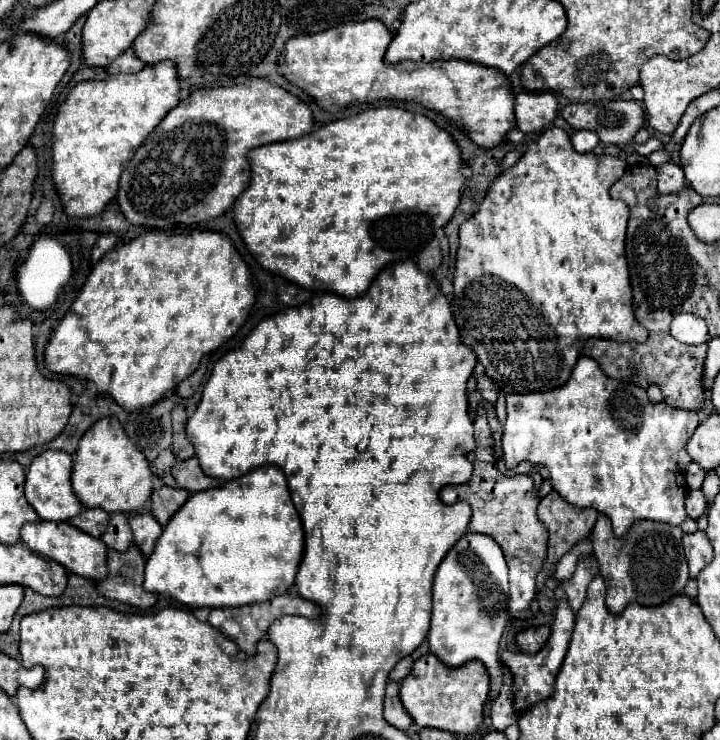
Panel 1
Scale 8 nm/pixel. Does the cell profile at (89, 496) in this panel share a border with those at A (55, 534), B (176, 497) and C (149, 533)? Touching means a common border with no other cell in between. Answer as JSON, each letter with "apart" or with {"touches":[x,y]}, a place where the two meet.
{"A":"apart","B":{"touches":[150,498]},"C":{"touches":[139,512]}}

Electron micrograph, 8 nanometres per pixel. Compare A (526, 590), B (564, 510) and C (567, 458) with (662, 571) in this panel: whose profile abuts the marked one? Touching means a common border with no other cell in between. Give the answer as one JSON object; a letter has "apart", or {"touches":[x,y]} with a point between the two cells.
{"A":"apart","B":{"touches":[594,525]},"C":{"touches":[637,522]}}

